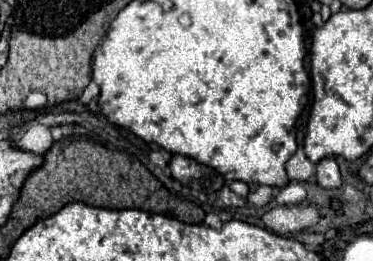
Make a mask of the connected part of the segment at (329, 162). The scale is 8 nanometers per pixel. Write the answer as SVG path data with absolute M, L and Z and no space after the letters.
M326 157L322 159L318 165L318 183L326 189L336 189L340 187L340 171L338 171L338 163L332 159L332 157Z

